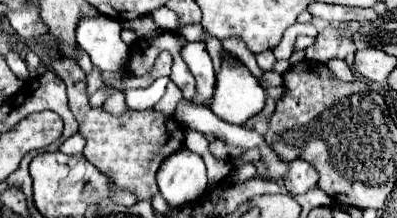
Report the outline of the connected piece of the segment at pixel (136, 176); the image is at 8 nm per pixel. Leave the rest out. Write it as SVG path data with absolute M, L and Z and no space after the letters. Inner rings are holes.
M57 59L57 61L43 61L47 69L55 71L67 85L69 93L69 107L79 123L79 133L87 139L83 155L99 169L103 171L119 189L125 189L129 193L137 195L137 201L149 199L157 193L155 173L163 159L167 155L173 155L175 151L183 149L183 127L169 115L163 115L155 109L147 111L125 111L123 115L111 115L103 111L101 107L93 109L89 105L89 97L85 95L85 73L81 67L71 59Z

